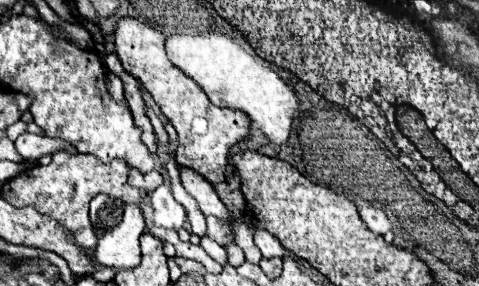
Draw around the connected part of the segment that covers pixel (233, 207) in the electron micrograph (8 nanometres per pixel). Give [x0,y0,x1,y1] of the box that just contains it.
[114,18,250,218]

